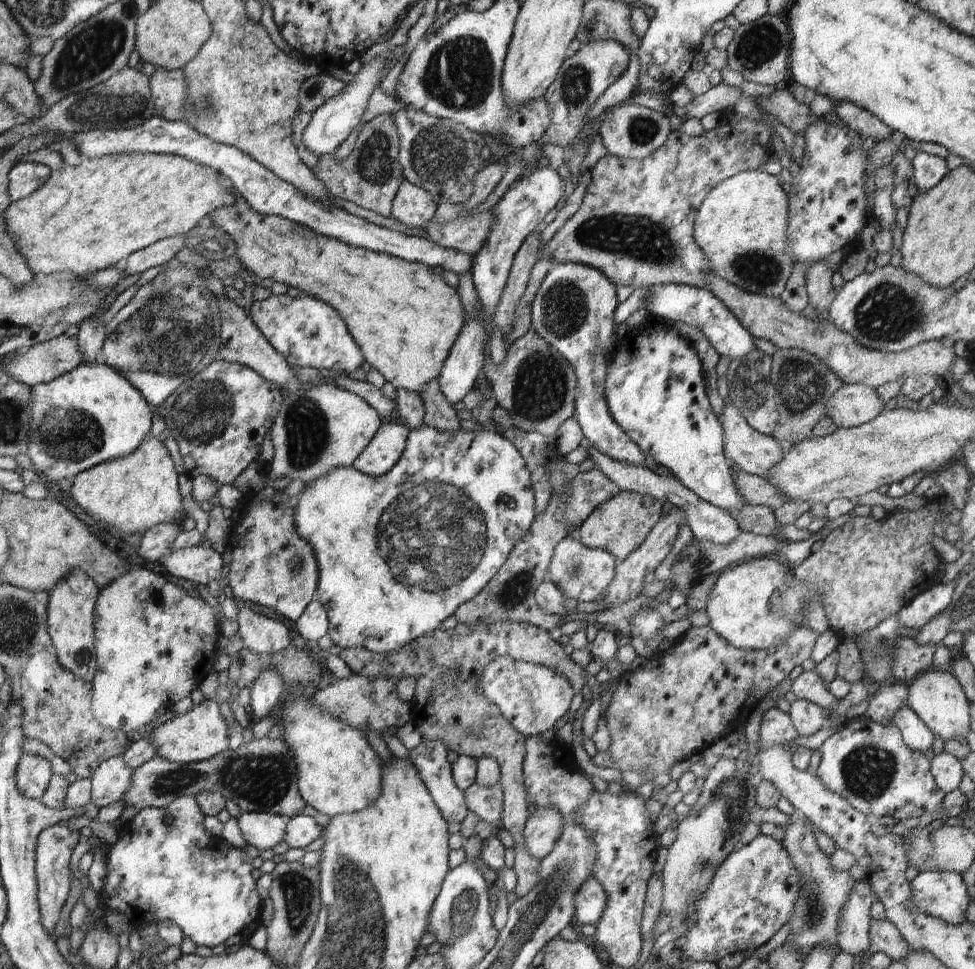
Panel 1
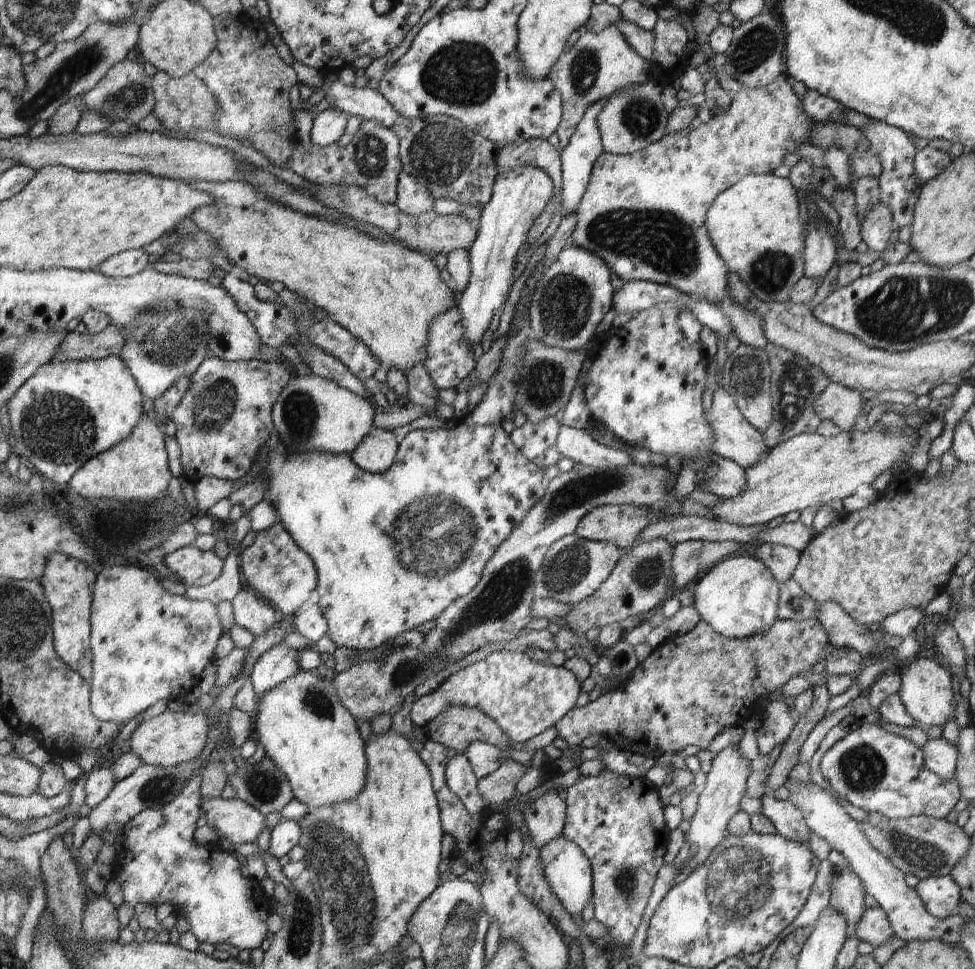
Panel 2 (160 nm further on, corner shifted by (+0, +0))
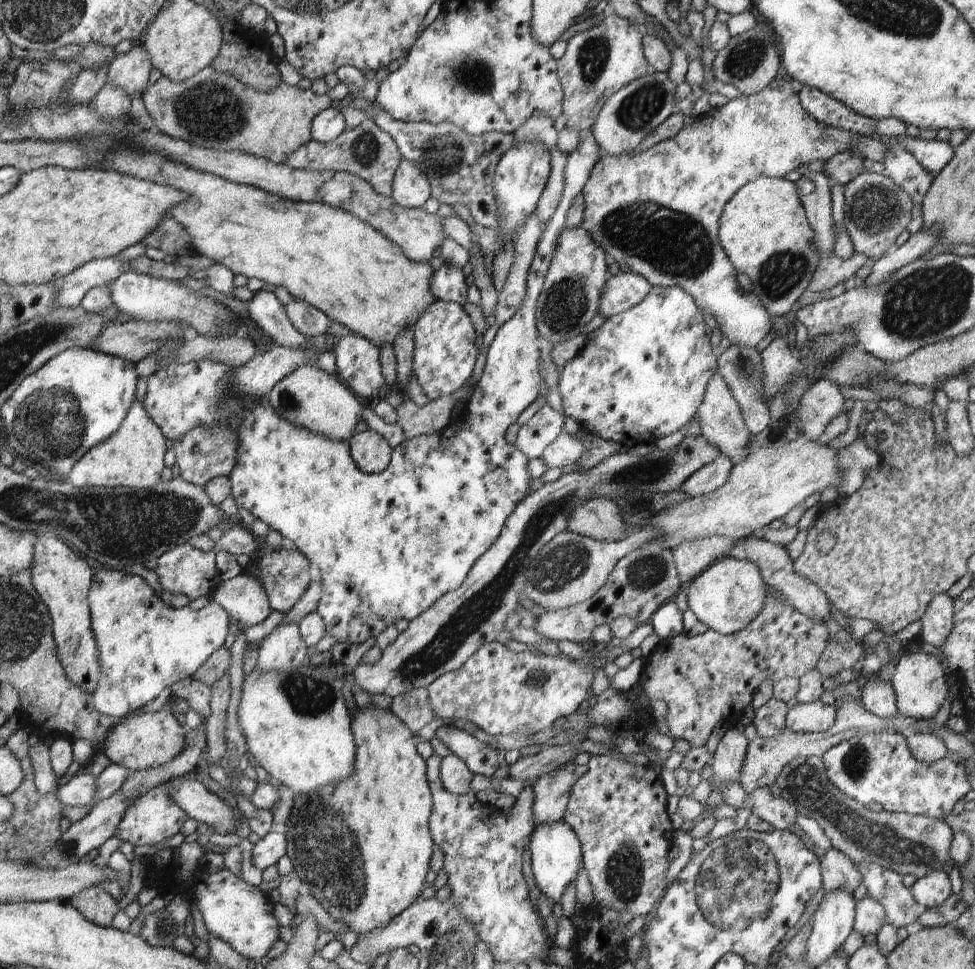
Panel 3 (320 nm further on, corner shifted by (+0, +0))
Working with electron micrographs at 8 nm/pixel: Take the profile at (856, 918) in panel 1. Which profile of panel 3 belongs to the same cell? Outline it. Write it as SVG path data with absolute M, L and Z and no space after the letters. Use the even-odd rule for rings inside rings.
M837 848L826 849L819 861L822 884L826 892L843 888L852 895L860 886L862 879L858 867Z

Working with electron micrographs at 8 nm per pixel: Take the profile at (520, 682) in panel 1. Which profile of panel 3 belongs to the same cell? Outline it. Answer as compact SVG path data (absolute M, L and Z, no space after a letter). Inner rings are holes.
M492 641L480 646L456 670L447 672L427 686L429 703L437 718L456 718L472 721L477 728L490 735L533 735L554 727L558 722L585 706L586 694L592 686L596 668L590 666L592 653L585 651L581 660L568 655L540 655L528 651L516 652L502 643Z

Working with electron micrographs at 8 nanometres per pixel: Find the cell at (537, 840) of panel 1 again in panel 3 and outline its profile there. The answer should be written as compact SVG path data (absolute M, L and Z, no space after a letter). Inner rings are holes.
M572 762L561 769L538 777L532 788L535 792L533 813L535 824L548 824L563 818L567 802L577 777Z

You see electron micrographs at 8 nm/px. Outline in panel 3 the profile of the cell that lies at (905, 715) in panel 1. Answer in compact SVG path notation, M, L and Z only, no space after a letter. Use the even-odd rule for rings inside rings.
M876 676L868 677L861 688L860 703L867 711L881 717L889 717L899 712L893 686Z

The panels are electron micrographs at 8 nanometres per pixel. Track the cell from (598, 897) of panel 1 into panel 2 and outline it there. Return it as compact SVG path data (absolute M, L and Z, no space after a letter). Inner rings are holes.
M563 834L557 839L539 848L539 859L543 866L543 875L549 884L550 890L558 897L558 900L565 906L565 909L573 916L580 914L584 906L592 898L592 867L586 855Z

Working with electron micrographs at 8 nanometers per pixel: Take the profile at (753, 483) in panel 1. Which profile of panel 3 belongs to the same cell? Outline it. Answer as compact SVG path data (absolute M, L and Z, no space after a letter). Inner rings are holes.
M721 454L716 460L709 462L692 476L689 476L679 490L689 497L712 492L728 481L730 469L733 466L734 462L725 454Z

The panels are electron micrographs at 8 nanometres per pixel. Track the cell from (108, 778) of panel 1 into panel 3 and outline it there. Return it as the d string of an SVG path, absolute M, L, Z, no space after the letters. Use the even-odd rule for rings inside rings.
M86 769L65 778L54 794L64 807L90 805L94 798L95 778L88 774Z

